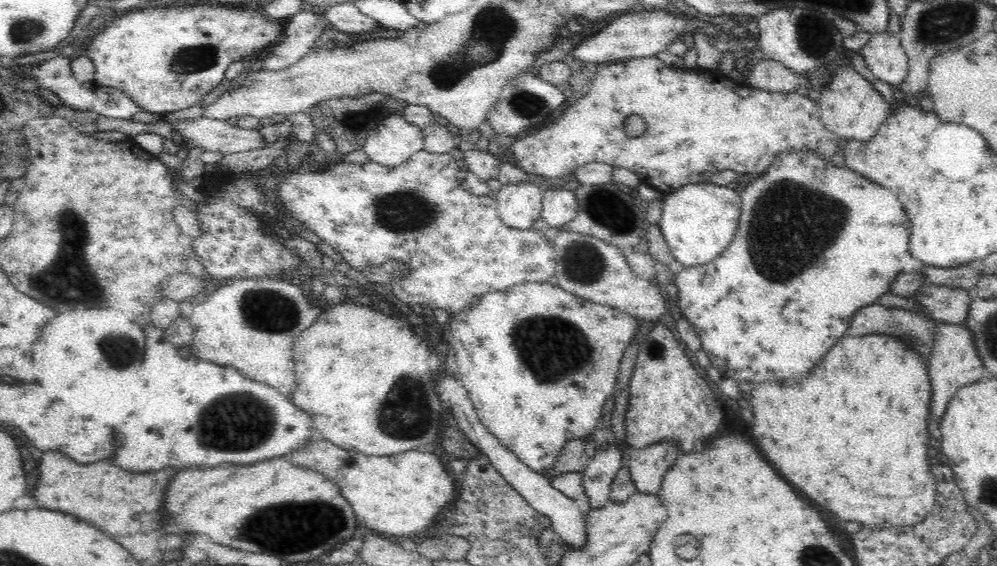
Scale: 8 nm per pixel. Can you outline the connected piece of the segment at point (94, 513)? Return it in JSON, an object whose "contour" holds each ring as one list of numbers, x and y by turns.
{"contour":[[44,452,38,464,38,480,34,492,28,492,42,508,74,514,92,526,110,534,148,534,164,522,160,516,164,490,176,476,174,468,156,470,150,474,126,472,110,462,78,464,62,452]]}

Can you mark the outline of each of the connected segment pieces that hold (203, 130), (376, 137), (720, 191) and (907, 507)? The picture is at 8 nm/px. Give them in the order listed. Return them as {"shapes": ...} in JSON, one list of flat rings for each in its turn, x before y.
{"shapes":[[[201,117,198,120,182,120,169,125,173,129,174,139,179,140,181,137,191,147,199,146,224,155,265,146,259,130,240,128,224,120]],[[401,110,400,114,384,118,370,130,363,144,363,151,370,161,388,167,406,163,423,148,423,129,406,122]],[[690,184,674,191,663,199,659,227,665,236,671,253,684,266,702,266,712,262,732,242,740,220,740,196,718,184]],[[872,334,872,336,864,336,864,338,844,336,828,352,824,362,820,362,812,372,790,378,786,382,764,382,764,384,754,386,754,390,750,392,752,394,750,404,754,410,752,438,756,440,760,452,768,458,768,462,790,484,794,484,804,496,814,500,814,504,832,512,838,520,860,522,864,526,884,526,886,524,886,528,914,527,931,512,934,500,936,500,936,482,934,482,934,476,930,472,930,462,928,462,928,404,930,404,930,396,932,396,928,365,929,362,921,358,921,354,917,350,908,350,900,340,890,337,890,335]]]}

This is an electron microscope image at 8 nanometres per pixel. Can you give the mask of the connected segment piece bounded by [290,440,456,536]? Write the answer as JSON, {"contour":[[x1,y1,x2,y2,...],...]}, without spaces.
{"contour":[[318,440,290,454,294,466,312,468,338,484,342,496,352,504,356,520,382,536,410,536,423,532,442,506,454,498,454,478,442,460,430,452,404,452,394,456,364,456,354,450,342,450,332,442]]}

